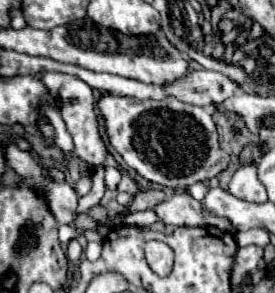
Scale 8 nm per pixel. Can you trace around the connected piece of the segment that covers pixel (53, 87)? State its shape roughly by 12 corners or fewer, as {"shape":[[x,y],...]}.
{"shape":[[45,73],[73,155],[101,165],[99,135],[93,89],[65,73]]}

